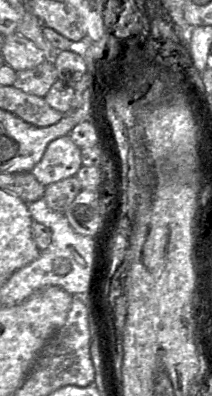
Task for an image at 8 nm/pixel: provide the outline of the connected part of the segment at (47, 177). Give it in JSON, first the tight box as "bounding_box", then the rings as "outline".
{"bounding_box":[31,135,81,186],"outline":[[[69,135],[52,140],[31,173],[44,186],[75,176],[80,167],[81,149]]]}

